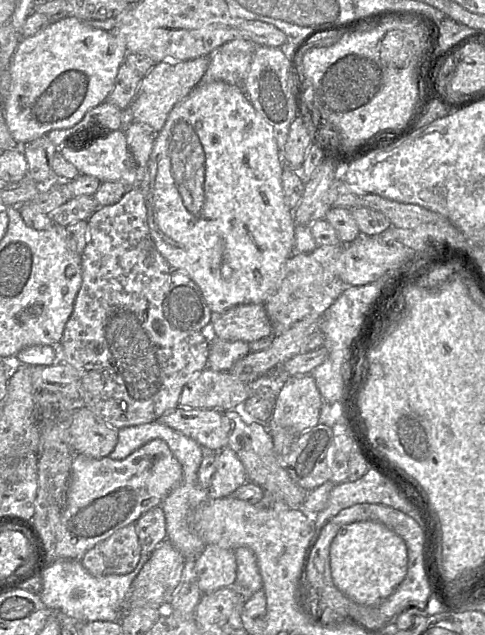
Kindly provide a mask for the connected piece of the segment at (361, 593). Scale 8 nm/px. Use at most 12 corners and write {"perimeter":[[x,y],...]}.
{"perimeter":[[374,521],[343,526],[334,585],[355,603],[388,598],[407,572],[404,540]]}

